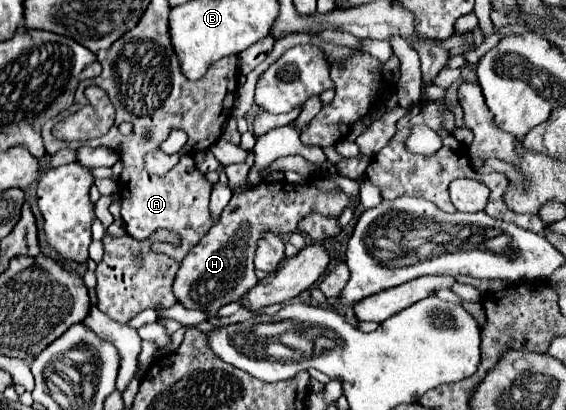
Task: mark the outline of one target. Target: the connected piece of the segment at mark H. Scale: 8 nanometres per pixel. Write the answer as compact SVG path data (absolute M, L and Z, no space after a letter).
M261 182L249 186L243 192L235 192L225 210L221 212L219 222L201 238L201 242L189 250L189 256L179 266L179 272L173 282L173 292L177 302L185 308L217 312L221 306L231 302L241 302L245 294L257 284L253 272L253 256L257 240L263 232L289 234L297 230L297 222L311 212L339 216L349 206L349 196L343 192L325 194L307 184L287 184L287 182Z

